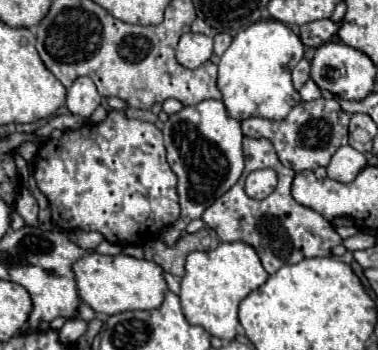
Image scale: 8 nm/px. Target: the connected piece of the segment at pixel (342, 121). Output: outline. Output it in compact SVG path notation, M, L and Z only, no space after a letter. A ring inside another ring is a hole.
M319 98L313 102L299 102L283 120L267 118L247 118L241 122L243 136L247 138L265 138L273 144L281 164L293 168L295 172L315 170L327 166L335 150L349 140L349 114L341 110L335 98Z

